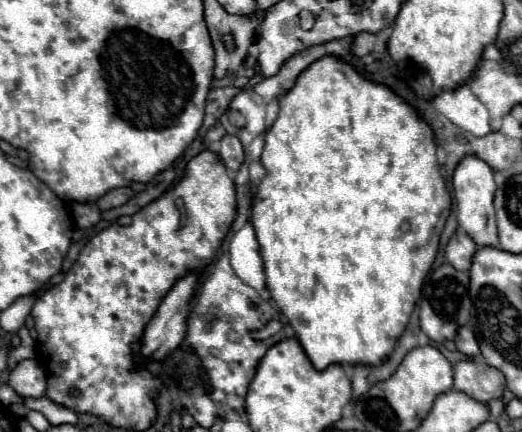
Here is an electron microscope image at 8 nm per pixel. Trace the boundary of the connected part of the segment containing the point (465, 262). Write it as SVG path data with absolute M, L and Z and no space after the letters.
M456 232L446 246L446 260L456 270L466 272L468 266L472 266L472 254L476 254L476 244L472 242L472 238L468 238L468 234L464 232Z

